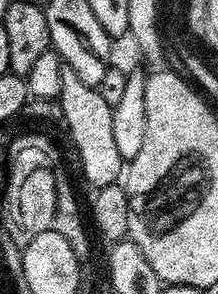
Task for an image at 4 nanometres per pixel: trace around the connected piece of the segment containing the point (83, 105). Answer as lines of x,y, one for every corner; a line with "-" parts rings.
63,68
63,87
59,100
63,107
63,125
69,128
69,137
77,148
81,160
81,173
90,181
90,186
112,185
122,176
123,162
115,148
115,134
111,128
113,106
103,99
100,88
83,83
75,71

